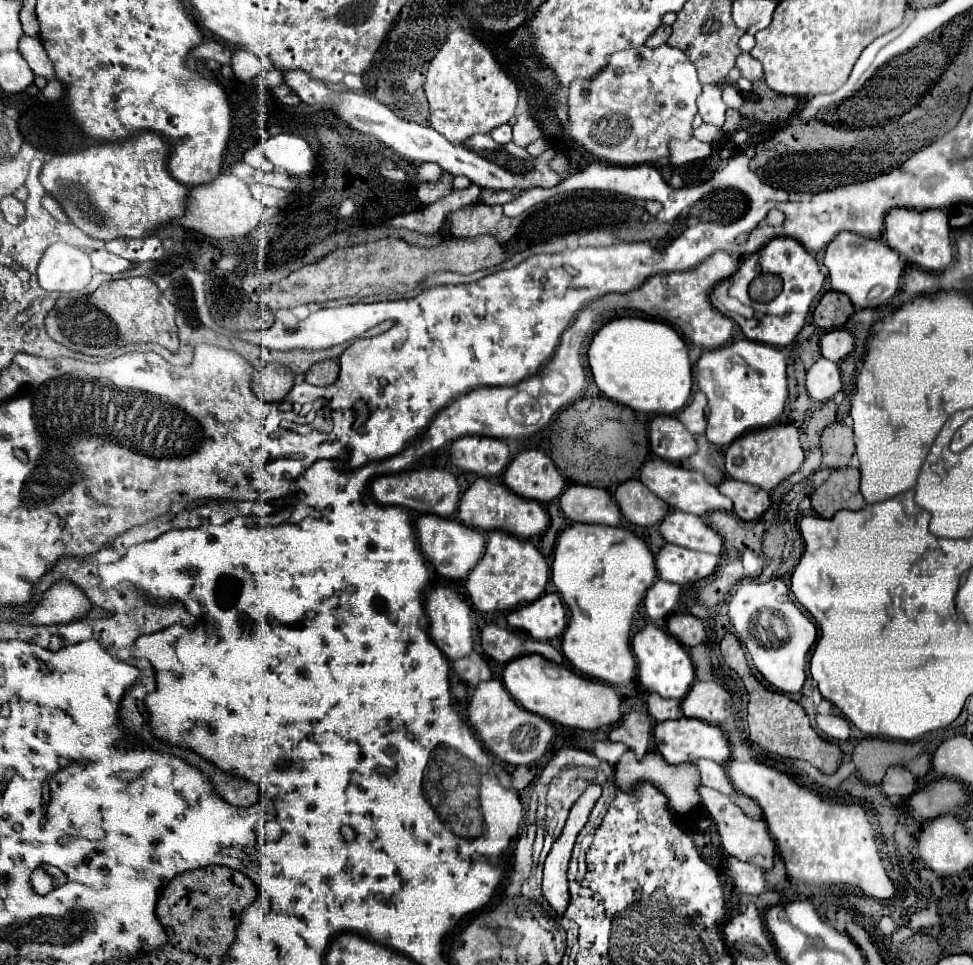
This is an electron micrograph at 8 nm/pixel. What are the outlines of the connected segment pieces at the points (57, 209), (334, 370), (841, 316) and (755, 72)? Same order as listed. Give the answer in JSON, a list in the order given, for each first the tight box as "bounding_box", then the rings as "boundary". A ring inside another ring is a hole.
[{"bounding_box":[43,194,69,222],"boundary":[[[45,194],[45,196],[43,196],[43,206],[45,206],[45,210],[47,210],[57,222],[69,222],[69,218],[67,218],[67,214],[63,212],[61,204],[59,204],[51,194]]]},{"bounding_box":[307,360,339,386],"boundary":[[[327,360],[325,366],[321,366],[321,368],[317,366],[315,372],[309,370],[307,380],[311,380],[309,384],[315,384],[315,386],[327,386],[327,384],[333,384],[333,382],[335,382],[337,374],[339,374],[339,366],[337,366],[333,360]]]},{"bounding_box":[813,290,855,330],"boundary":[[[831,290],[831,292],[825,292],[823,298],[819,300],[813,312],[813,320],[823,330],[835,330],[835,328],[841,328],[853,312],[855,308],[851,300],[845,294]]]},{"bounding_box":[735,52,763,82],"boundary":[[[743,52],[737,58],[737,62],[735,62],[735,66],[739,68],[739,72],[741,72],[741,76],[743,78],[747,78],[747,80],[751,80],[751,82],[755,82],[755,80],[759,80],[759,78],[763,78],[763,68],[759,66],[759,62],[751,56],[751,54],[747,54],[747,52]]]}]

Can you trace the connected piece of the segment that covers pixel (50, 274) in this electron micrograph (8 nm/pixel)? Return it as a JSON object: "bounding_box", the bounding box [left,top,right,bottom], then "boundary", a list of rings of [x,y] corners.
{"bounding_box":[37,242,91,292],"boundary":[[[65,242],[49,246],[37,268],[39,286],[49,292],[83,290],[91,280],[89,256]]]}

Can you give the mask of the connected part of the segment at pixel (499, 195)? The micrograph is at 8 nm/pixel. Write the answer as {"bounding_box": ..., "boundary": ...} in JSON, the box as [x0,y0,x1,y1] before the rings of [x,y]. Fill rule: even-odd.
{"bounding_box":[481,190,513,204],"boundary":[[[481,190],[481,200],[483,204],[507,204],[509,200],[513,198],[513,194],[507,194],[507,192],[493,192],[493,190]]]}

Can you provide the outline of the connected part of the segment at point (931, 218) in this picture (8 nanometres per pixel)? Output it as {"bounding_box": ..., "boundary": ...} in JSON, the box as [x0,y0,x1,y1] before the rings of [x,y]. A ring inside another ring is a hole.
{"bounding_box":[885,208,953,272],"boundary":[[[893,208],[885,216],[887,244],[909,262],[915,262],[923,270],[939,272],[945,270],[953,260],[953,248],[949,240],[949,218],[945,210],[909,210]]]}

